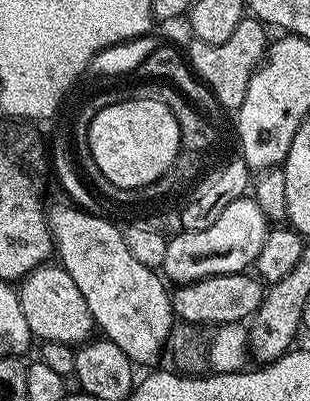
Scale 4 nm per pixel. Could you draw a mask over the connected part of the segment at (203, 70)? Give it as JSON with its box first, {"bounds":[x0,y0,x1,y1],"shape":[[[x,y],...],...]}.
{"bounds":[187,16,267,111],"shape":[[[246,16],[241,19],[239,28],[223,40],[223,44],[209,46],[206,42],[194,41],[193,47],[187,50],[187,57],[197,72],[198,78],[213,91],[217,97],[218,107],[236,111],[245,98],[247,84],[257,73],[259,67],[267,58],[267,41],[265,42],[266,27],[258,19]]]}

